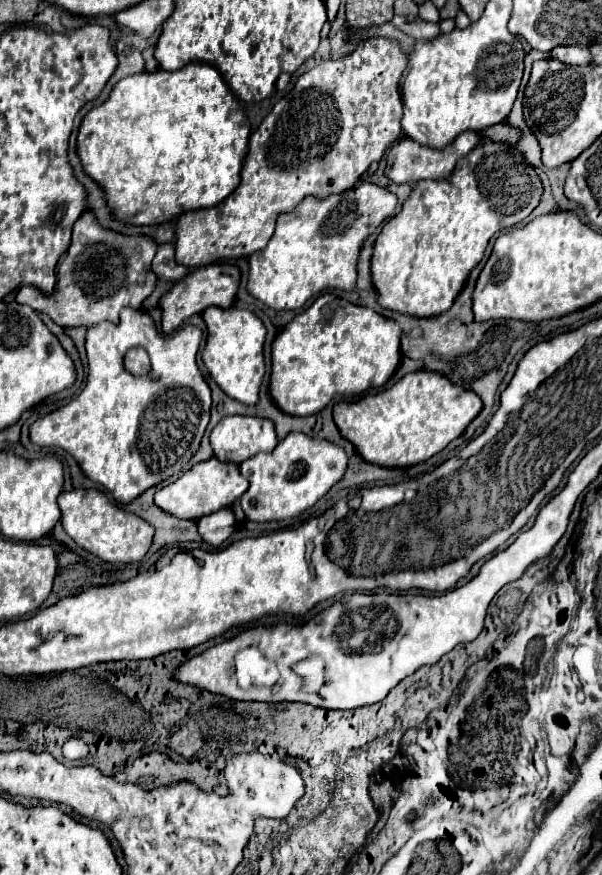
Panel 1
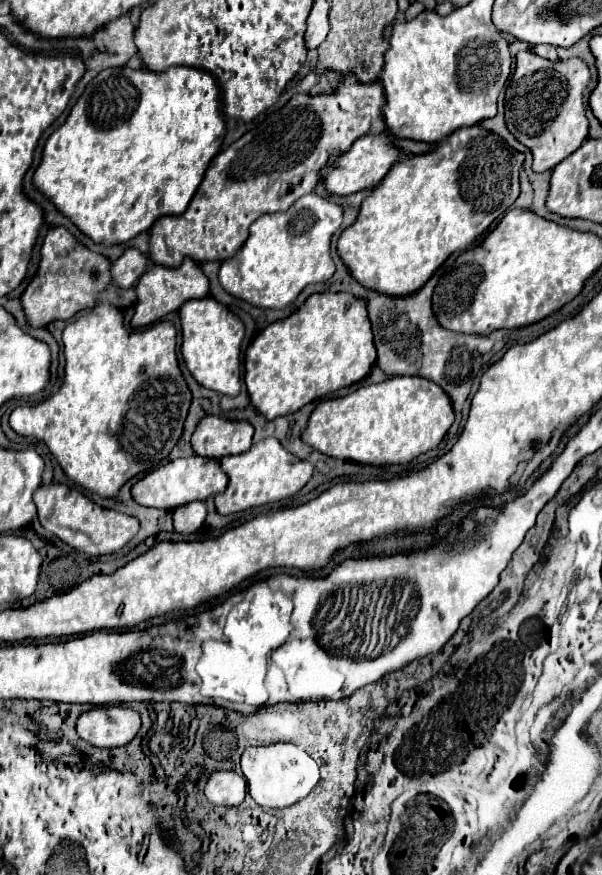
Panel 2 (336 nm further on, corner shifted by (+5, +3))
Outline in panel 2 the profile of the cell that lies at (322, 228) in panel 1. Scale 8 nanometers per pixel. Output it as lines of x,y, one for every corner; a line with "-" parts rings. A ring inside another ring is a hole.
316,192
306,194
302,198
298,198
294,202
294,206
290,206
288,212
276,212
276,214
264,214
258,220
252,222
250,226
250,236
244,242
244,246
228,260
222,262
220,266
220,284
224,286
224,290
236,298
242,298
246,302
250,302
252,306
258,308
284,308
288,304
292,304
296,300
296,296
308,286
308,284
316,284
316,282
326,282
328,278
332,278
334,274
334,262
330,256
330,240
332,234
340,228
342,224
342,208
322,196
318,196
-
302,210
310,210
310,222
308,228
302,232
302,226
290,226
294,220
300,220

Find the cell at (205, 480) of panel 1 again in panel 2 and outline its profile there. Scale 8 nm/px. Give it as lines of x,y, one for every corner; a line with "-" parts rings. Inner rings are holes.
190,456
190,458
178,458
172,460
154,472
146,474
142,480
138,480
132,486
132,498
142,504
142,506
152,506
152,508
164,508
164,510
174,510
176,506
184,506
194,500
206,500
216,494
220,494
228,486
226,474
220,470
218,460
214,458
202,458
202,456

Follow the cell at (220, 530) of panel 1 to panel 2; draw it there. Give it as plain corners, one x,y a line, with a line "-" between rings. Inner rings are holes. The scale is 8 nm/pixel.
190,502
188,506
178,506
172,510
174,528
180,534
192,534
204,526
206,520
206,506
204,502

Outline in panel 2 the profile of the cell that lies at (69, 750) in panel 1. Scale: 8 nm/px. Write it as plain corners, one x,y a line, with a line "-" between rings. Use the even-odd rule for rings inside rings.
124,706
88,710
78,718
78,734
98,748
116,748
132,742
140,730
140,714

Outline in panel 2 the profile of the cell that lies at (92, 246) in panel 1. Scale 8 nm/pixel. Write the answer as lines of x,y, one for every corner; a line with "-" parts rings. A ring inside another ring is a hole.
52,228
44,238
38,270
20,296
26,324
30,328
42,328
56,320
70,320
76,312
92,308
98,292
102,292
110,282
110,262
104,256
78,244
66,228

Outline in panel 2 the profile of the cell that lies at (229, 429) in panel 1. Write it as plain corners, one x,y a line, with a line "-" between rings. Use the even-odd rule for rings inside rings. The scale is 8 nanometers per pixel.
204,416
194,434
192,434
192,448
194,454
216,458
230,454
242,454
252,446
254,428
248,422
232,422
218,416

